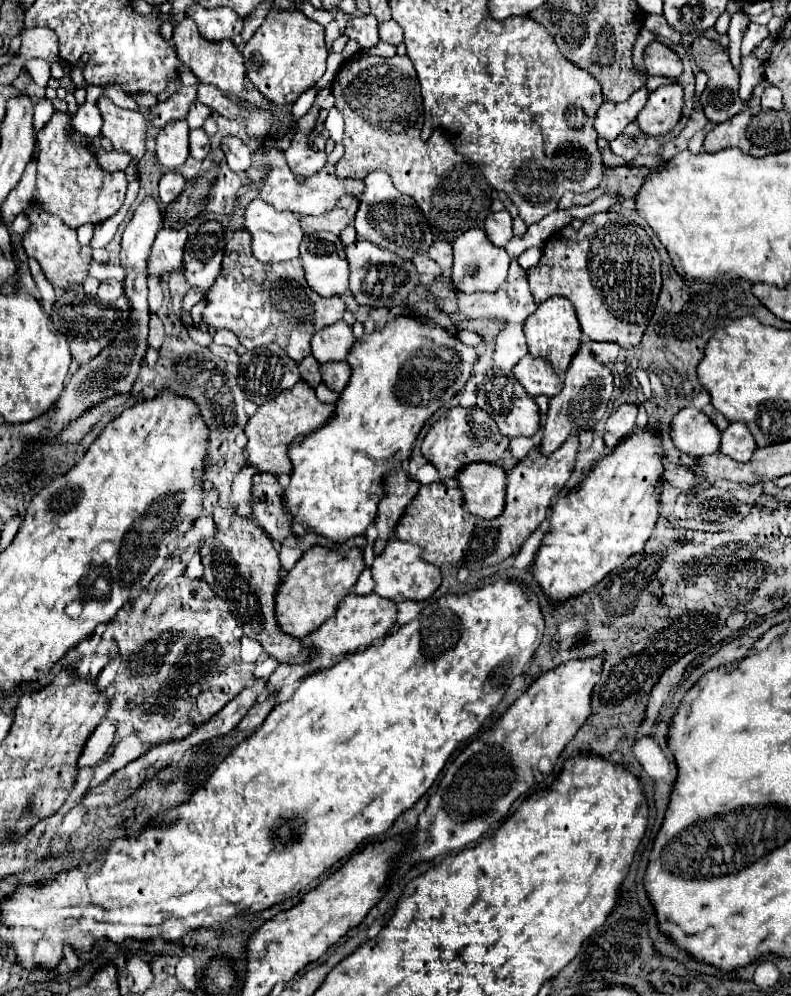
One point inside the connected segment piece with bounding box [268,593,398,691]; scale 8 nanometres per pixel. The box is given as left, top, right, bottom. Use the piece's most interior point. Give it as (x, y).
(360, 621)

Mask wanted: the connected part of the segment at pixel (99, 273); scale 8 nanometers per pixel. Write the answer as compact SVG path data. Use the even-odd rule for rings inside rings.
M94 259L90 261L88 275L98 279L98 281L104 281L104 279L120 279L120 281L124 281L124 269L116 269L116 265L112 265L112 263L98 263Z

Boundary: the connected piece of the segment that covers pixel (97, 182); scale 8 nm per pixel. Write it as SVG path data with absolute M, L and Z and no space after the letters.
M54 113L52 119L38 133L38 183L36 199L48 211L60 215L68 227L80 227L86 223L102 223L112 217L124 203L126 177L122 171L104 173L88 147L76 147L68 143L66 131L70 129L70 117L66 113Z

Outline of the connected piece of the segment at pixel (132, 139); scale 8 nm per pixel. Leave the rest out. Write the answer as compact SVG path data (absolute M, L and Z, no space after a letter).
M100 97L96 103L102 115L100 135L110 139L116 151L130 153L132 159L140 161L146 153L146 119L140 111L120 109L108 97Z

